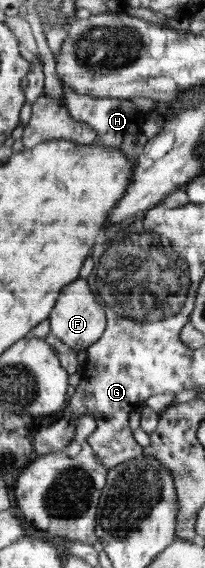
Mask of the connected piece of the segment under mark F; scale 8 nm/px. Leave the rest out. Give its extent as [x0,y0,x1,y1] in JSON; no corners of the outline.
[50,280,108,351]

